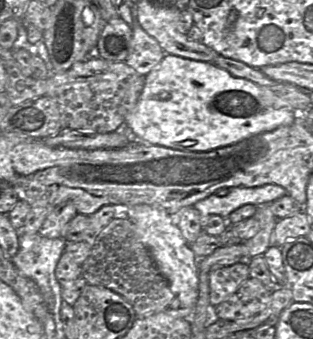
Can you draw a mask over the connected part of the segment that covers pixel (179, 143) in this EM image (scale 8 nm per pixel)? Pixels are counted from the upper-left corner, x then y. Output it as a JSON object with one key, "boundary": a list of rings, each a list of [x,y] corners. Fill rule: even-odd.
{"boundary":[[[165,54],[162,61],[145,76],[142,93],[125,119],[126,126],[138,139],[152,145],[181,151],[211,151],[238,143],[248,137],[291,125],[297,114],[270,90],[249,80],[232,76],[212,62],[194,61]]]}

